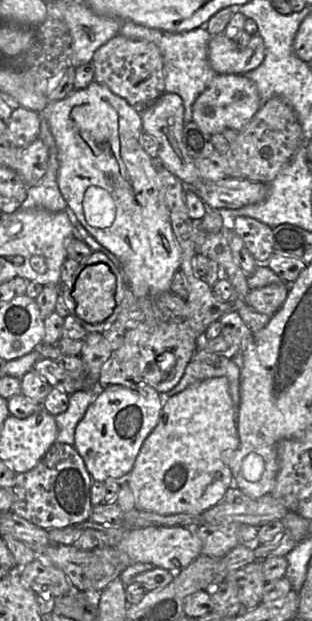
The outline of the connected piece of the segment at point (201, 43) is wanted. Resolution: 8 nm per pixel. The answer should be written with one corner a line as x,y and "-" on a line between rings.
123,21
119,34
133,40
145,40
154,43
163,57
164,89
166,93
180,96
184,106
184,124
191,123
192,106
197,97
208,87
211,80
218,75
210,66
208,44
212,35
205,26
183,33
171,33
151,29
133,21

